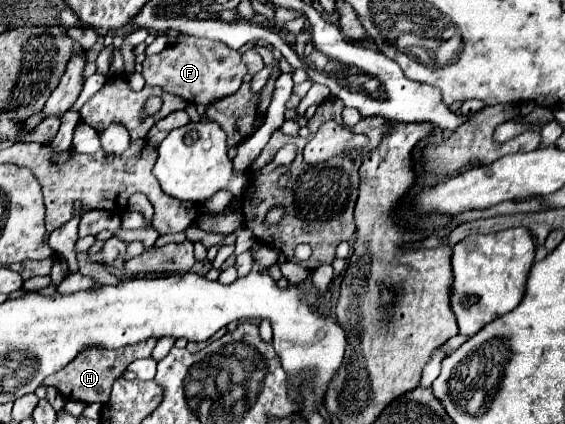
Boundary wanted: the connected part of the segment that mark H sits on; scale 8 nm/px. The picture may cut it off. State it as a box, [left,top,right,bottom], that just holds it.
[45,339,155,403]

